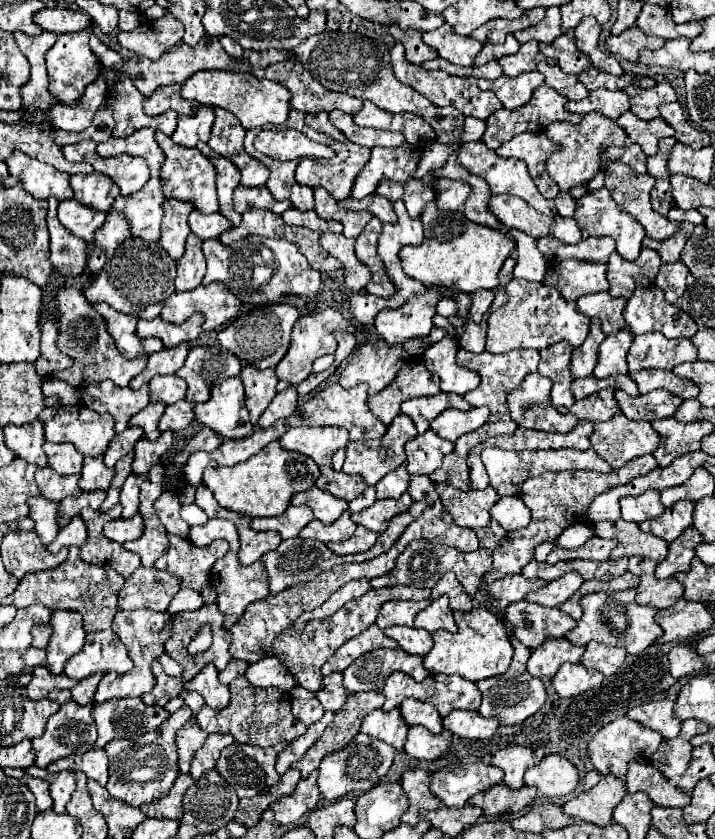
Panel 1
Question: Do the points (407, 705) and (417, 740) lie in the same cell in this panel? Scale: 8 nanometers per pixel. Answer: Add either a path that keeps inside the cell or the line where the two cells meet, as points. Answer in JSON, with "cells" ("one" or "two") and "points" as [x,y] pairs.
{"cells":"two","points":[[409,727],[423,726],[424,728],[427,728],[433,735],[441,734],[443,732],[443,729]]}

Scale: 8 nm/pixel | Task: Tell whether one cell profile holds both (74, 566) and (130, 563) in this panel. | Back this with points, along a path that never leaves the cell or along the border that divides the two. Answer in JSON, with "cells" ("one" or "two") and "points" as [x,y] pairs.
{"cells":"two","points":[[79,547],[84,562],[113,568],[125,579]]}

